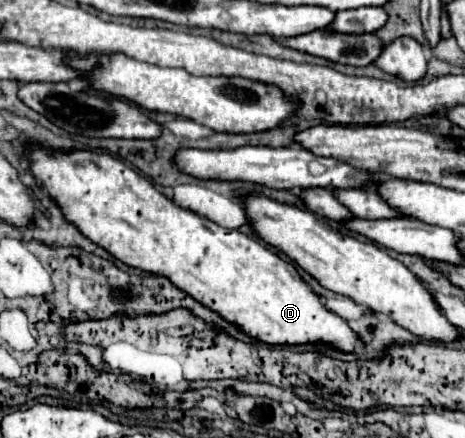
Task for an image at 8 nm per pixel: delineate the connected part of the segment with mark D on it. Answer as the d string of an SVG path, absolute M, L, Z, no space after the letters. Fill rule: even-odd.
M32 149L30 155L30 169L34 173L34 177L44 185L44 189L48 191L50 197L54 197L58 203L60 203L60 209L64 213L64 217L74 223L88 239L92 239L94 243L98 243L100 247L104 247L108 253L112 253L116 259L120 259L122 263L130 265L130 267L136 267L136 269L142 269L142 271L148 271L148 273L154 273L154 275L164 275L166 279L170 279L174 285L178 285L178 289L182 289L184 293L190 293L190 297L194 297L196 301L200 301L202 305L206 305L210 311L218 313L222 319L230 321L232 325L236 325L242 333L246 333L248 337L252 339L258 339L262 343L268 343L268 345L316 345L316 343L324 343L324 345L332 345L334 349L342 351L342 353L354 353L356 347L364 347L364 341L356 335L356 331L348 325L346 319L342 319L340 315L336 315L334 311L326 309L320 301L320 297L314 293L314 289L300 277L298 269L294 267L294 263L290 261L284 261L280 259L274 251L270 251L268 247L264 247L258 239L254 237L248 237L236 229L226 229L226 227L220 227L218 223L214 221L206 221L206 217L194 213L194 211L188 211L188 209L182 209L178 207L174 201L166 199L162 193L158 193L150 181L146 177L142 177L140 173L136 173L134 169L130 169L128 165L124 165L122 161L114 159L112 155L108 153L100 153L100 151L70 151L70 153L54 153L54 151L48 151L48 149Z

